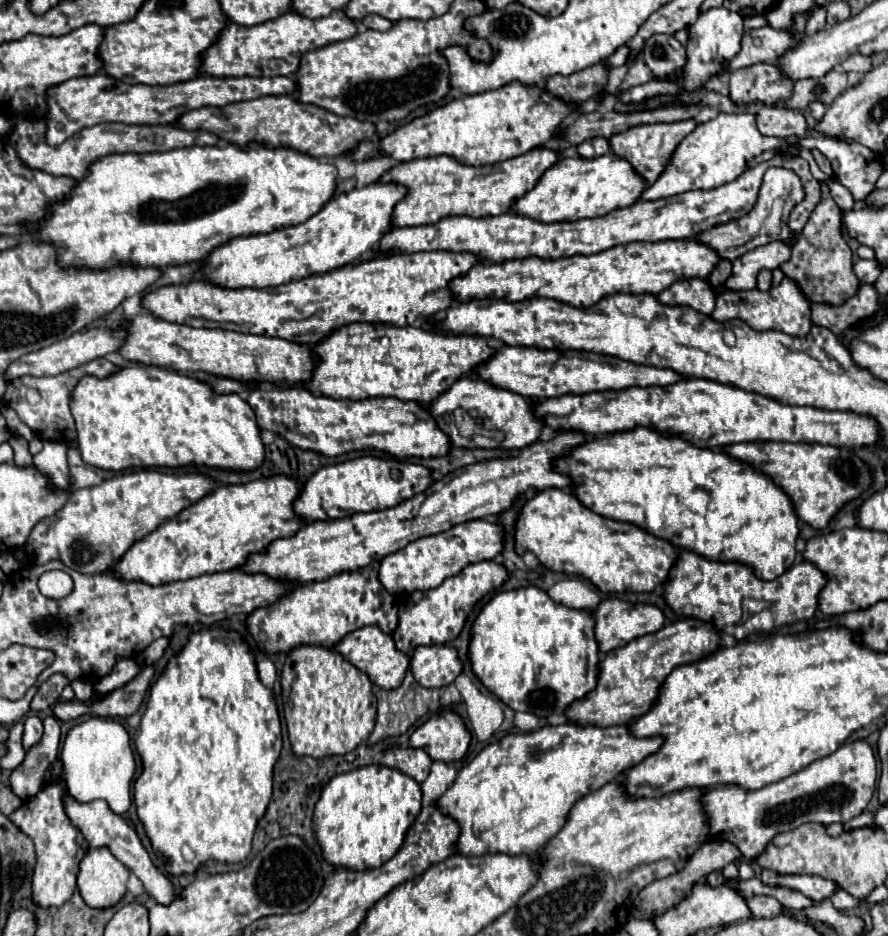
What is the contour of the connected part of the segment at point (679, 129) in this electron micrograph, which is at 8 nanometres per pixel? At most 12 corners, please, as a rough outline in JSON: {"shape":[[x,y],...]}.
{"shape":[[694,120],[642,124],[610,138],[612,152],[654,184]]}

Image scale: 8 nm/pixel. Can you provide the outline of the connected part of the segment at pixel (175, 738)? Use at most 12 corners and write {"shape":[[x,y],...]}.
{"shape":[[242,634],[150,688],[138,818],[168,874],[242,862],[282,726]]}

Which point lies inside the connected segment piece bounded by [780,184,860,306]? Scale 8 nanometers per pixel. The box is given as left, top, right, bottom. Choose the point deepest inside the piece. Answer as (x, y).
(821, 264)

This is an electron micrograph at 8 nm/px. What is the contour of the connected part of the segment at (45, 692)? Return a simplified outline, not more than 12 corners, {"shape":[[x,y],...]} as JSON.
{"shape":[[52,674],[40,684],[30,708],[52,708],[60,700],[66,676]]}

